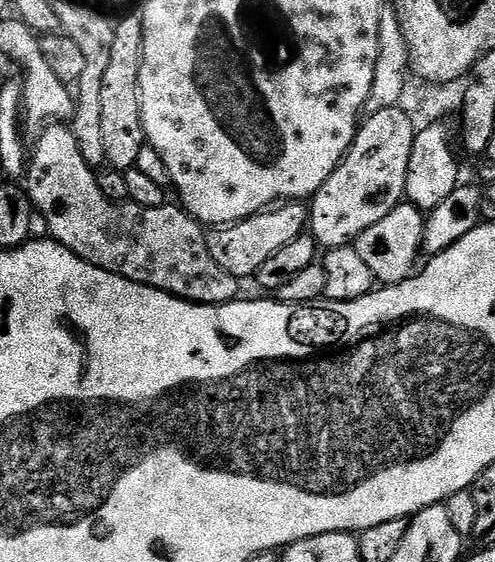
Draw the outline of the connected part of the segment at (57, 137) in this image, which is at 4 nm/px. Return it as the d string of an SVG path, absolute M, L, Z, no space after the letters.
M52 122L40 136L36 149L31 149L30 163L26 168L26 191L33 209L46 218L48 236L57 240L66 250L78 254L79 260L90 262L93 268L101 268L109 274L121 276L130 284L141 284L148 289L157 288L191 304L228 304L241 295L241 281L226 274L210 254L208 232L205 225L196 220L183 207L166 202L157 208L138 206L131 202L115 204L102 190L98 190L96 172L88 167L82 150L74 138L71 127Z

